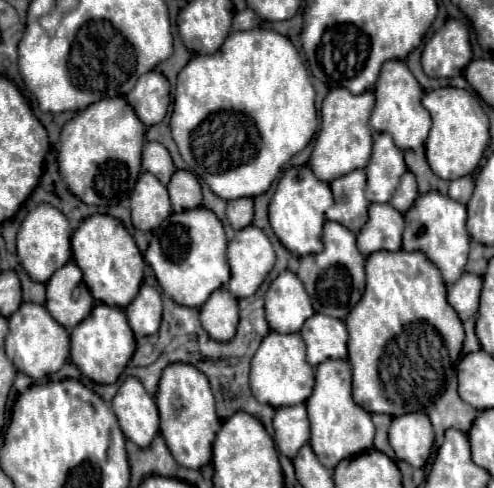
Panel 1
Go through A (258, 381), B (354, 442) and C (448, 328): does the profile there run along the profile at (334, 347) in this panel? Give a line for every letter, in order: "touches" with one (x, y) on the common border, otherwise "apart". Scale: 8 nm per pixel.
A: touches (305, 351)
B: touches (331, 359)
C: touches (347, 338)

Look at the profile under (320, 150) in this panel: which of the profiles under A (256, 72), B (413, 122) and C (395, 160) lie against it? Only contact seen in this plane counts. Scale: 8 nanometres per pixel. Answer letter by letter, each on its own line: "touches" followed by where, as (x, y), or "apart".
A: touches (318, 121)
B: touches (371, 112)
C: touches (370, 151)

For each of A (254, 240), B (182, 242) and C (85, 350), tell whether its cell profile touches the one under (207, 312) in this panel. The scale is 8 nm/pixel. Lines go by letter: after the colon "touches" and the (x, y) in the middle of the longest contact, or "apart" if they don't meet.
A: touches (231, 293)
B: touches (212, 292)
C: apart

